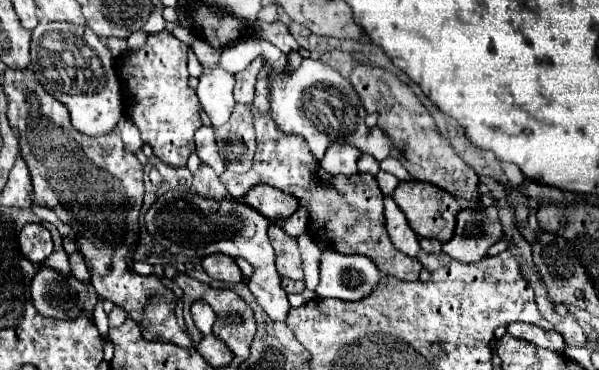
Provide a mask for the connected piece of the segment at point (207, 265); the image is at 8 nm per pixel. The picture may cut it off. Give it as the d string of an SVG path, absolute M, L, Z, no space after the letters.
M210 254L210 256L206 256L202 260L202 268L214 280L222 280L222 282L242 282L240 268L236 266L234 258L226 256L226 254Z

